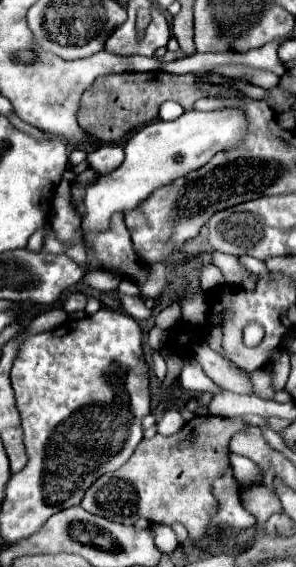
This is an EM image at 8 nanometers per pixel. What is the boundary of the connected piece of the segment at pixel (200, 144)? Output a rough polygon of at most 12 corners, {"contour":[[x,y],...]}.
{"contour":[[237,108],[137,130],[83,196],[81,232],[105,232],[157,188],[245,138]]}

